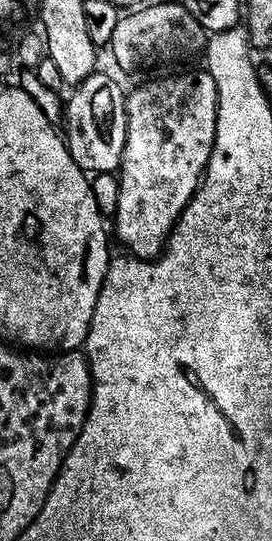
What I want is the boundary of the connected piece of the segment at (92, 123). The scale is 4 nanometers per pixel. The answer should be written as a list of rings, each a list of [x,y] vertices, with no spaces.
[[[97,70],[80,84],[74,85],[70,92],[71,97],[68,100],[66,97],[65,100],[65,120],[67,116],[65,139],[73,162],[77,162],[79,169],[88,174],[118,173],[127,141],[125,88],[122,88],[113,77],[106,76],[103,70]]]

